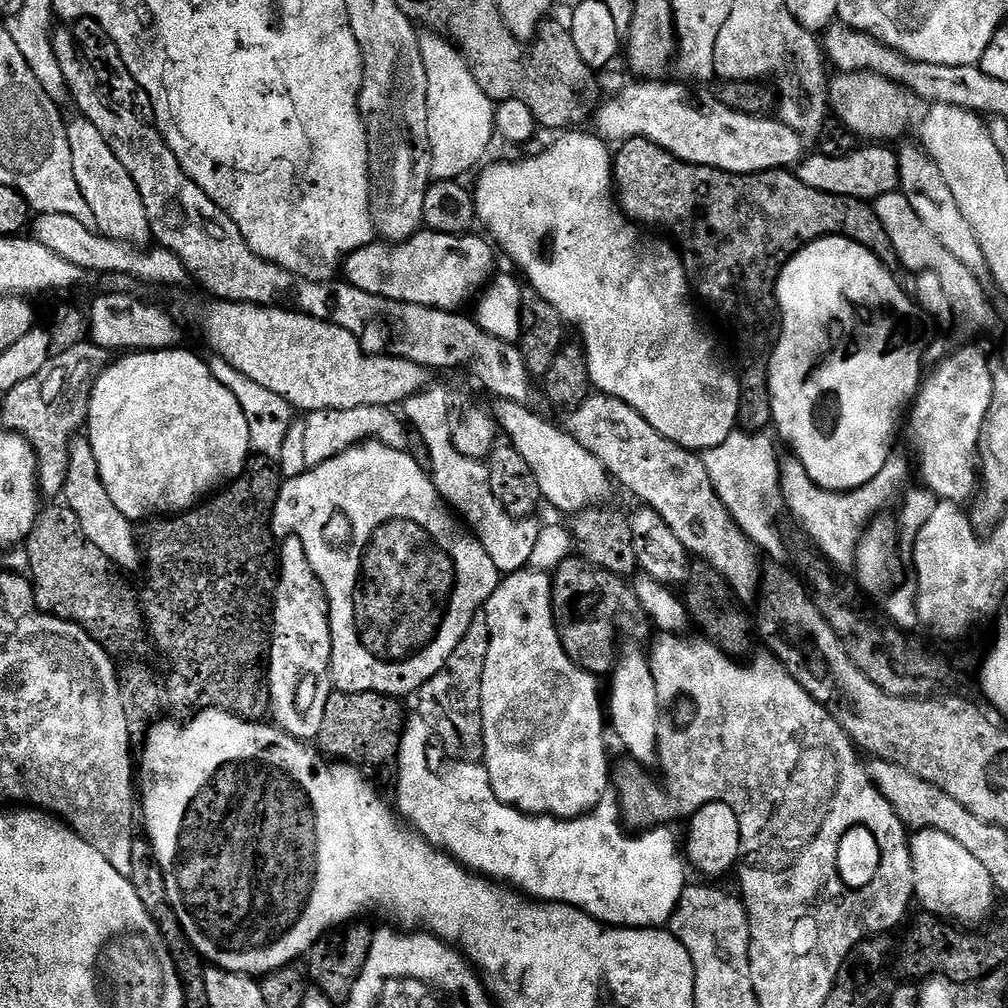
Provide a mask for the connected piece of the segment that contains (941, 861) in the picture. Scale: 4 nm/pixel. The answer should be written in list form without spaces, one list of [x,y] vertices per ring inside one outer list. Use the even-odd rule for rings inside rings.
[[[934,830],[917,831],[911,837],[910,847],[916,887],[914,896],[918,904],[924,907],[925,913],[964,926],[976,926],[968,924],[976,924],[984,919],[987,921],[993,915],[992,903],[998,900],[998,893],[992,875],[986,866],[982,866],[982,862],[978,862],[978,858],[974,858],[974,854],[970,854],[970,850],[958,846],[950,834]]]

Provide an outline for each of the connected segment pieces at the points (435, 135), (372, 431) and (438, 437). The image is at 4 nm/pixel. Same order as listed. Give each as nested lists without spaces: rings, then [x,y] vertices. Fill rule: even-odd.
[[[424,34],[420,36],[420,53],[426,66],[428,79],[428,150],[432,157],[433,181],[459,181],[484,155],[494,141],[494,102],[474,82],[474,74],[470,74],[468,64],[460,55],[460,49],[451,40],[440,34]]]
[[[355,407],[351,410],[311,412],[305,417],[304,425],[300,420],[293,421],[278,457],[278,471],[281,477],[298,477],[307,471],[308,467],[316,467],[367,439],[374,439],[389,448],[405,451],[409,447],[408,436],[404,430],[405,423],[391,412],[393,411],[382,407]]]
[[[425,387],[423,392],[409,396],[402,405],[403,419],[416,427],[424,448],[428,451],[427,467],[430,469],[432,485],[438,490],[444,503],[463,523],[476,541],[490,554],[490,562],[502,574],[522,572],[528,568],[530,553],[542,527],[536,518],[515,520],[500,505],[494,490],[490,490],[488,466],[485,461],[466,458],[466,454],[458,454],[454,442],[450,442],[450,422],[448,421],[448,401],[450,392],[444,388]]]

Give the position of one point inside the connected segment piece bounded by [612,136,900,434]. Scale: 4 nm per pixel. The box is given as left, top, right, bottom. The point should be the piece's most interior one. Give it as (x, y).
(735, 232)

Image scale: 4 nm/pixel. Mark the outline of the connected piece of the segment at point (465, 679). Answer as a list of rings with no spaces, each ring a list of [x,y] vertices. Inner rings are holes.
[[[477,614],[470,630],[462,634],[462,642],[454,646],[454,654],[446,658],[446,666],[420,687],[418,699],[424,703],[422,715],[429,729],[444,739],[456,758],[480,758],[484,754],[482,730],[482,674],[486,654],[490,654],[488,617]]]

